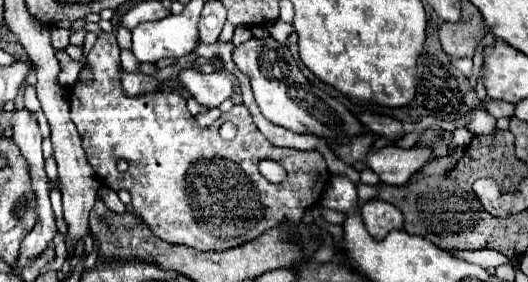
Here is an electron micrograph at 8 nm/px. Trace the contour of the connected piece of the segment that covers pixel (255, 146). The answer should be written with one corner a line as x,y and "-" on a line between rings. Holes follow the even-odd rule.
112,32
96,34
96,44
86,54
86,66
92,72
92,82
86,84
78,80
76,84
72,84
68,88
68,102
72,122
78,128
88,162
110,190
130,192
134,214
140,216
160,240
168,244
184,244
202,252
220,252
242,246
262,236
270,228
280,226
282,222
300,224
304,210
320,200
330,178
322,154
316,150
302,152
294,148
272,146
254,126
252,116
244,104
234,106
212,126
202,128
188,112
186,98
174,90
163,89
142,96
128,96
120,84
120,46
-
226,120
230,120
238,128
232,140
222,140
218,134
220,124
-
120,158
130,164
124,174
116,170
116,160
-
260,160
280,162
286,170
286,180
280,184
270,184
258,170

